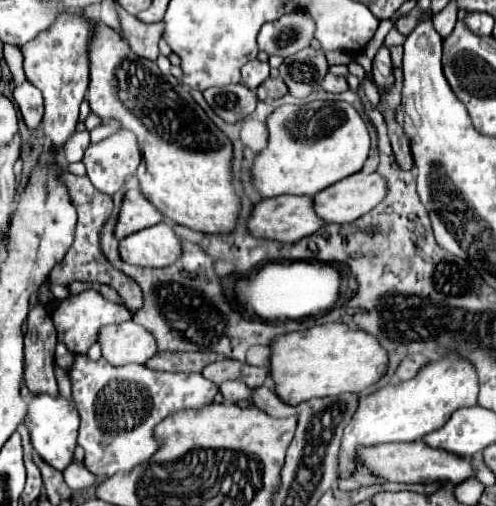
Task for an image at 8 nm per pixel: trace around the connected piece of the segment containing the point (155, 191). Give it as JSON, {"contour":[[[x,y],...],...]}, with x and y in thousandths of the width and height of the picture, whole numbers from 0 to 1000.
{"contour":[[[192,42],[192,69],[179,89],[179,121],[183,121],[183,160],[175,180],[175,200],[183,200],[183,219],[204,235],[236,235],[248,255],[260,255],[276,267],[288,314],[276,334],[276,354],[284,366],[284,381],[313,405],[313,413],[345,433],[349,441],[373,445],[389,457],[405,460],[458,460],[470,453],[486,397],[466,366],[466,306],[470,291],[458,267],[442,259],[442,251],[413,227],[413,219],[393,204],[381,180],[365,168],[349,148],[333,148],[321,140],[313,121],[296,121],[264,105],[256,81],[244,77],[224,53]]]}

